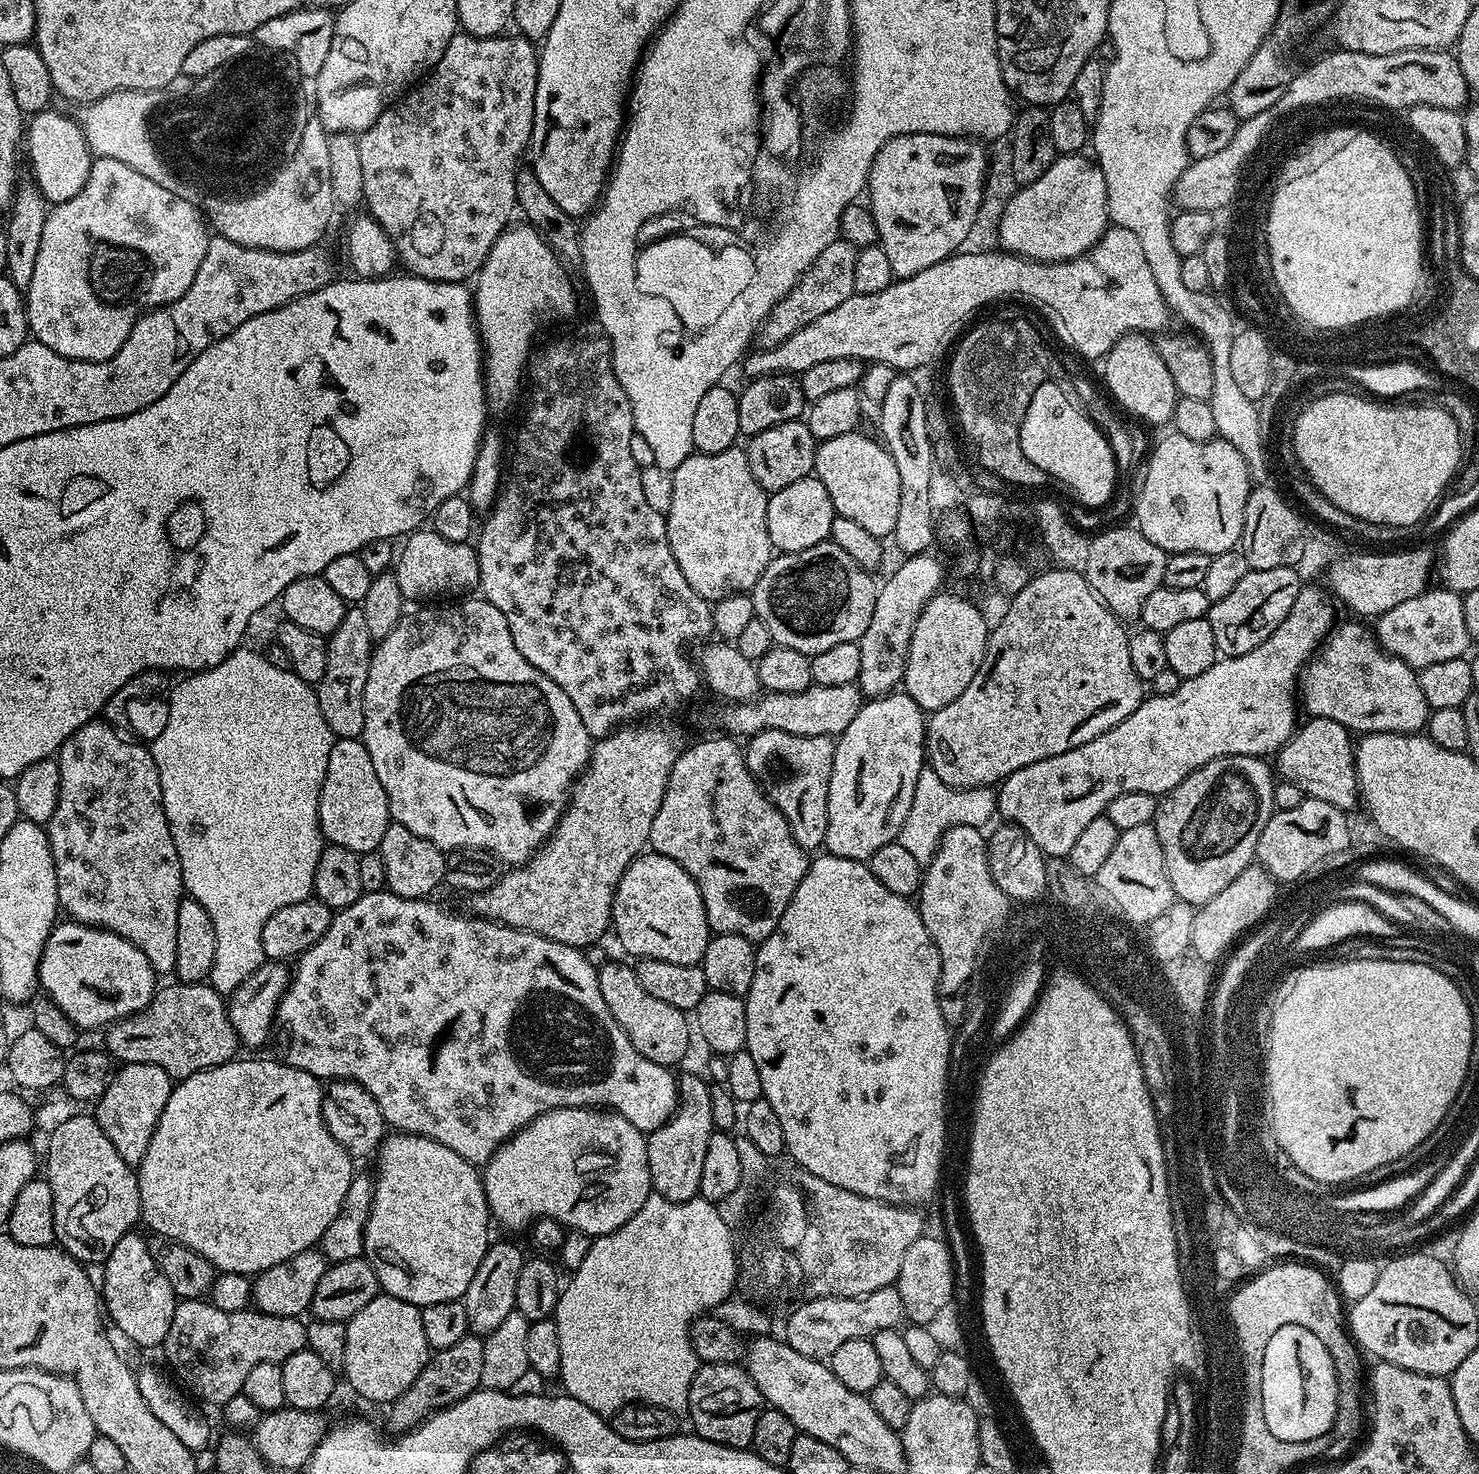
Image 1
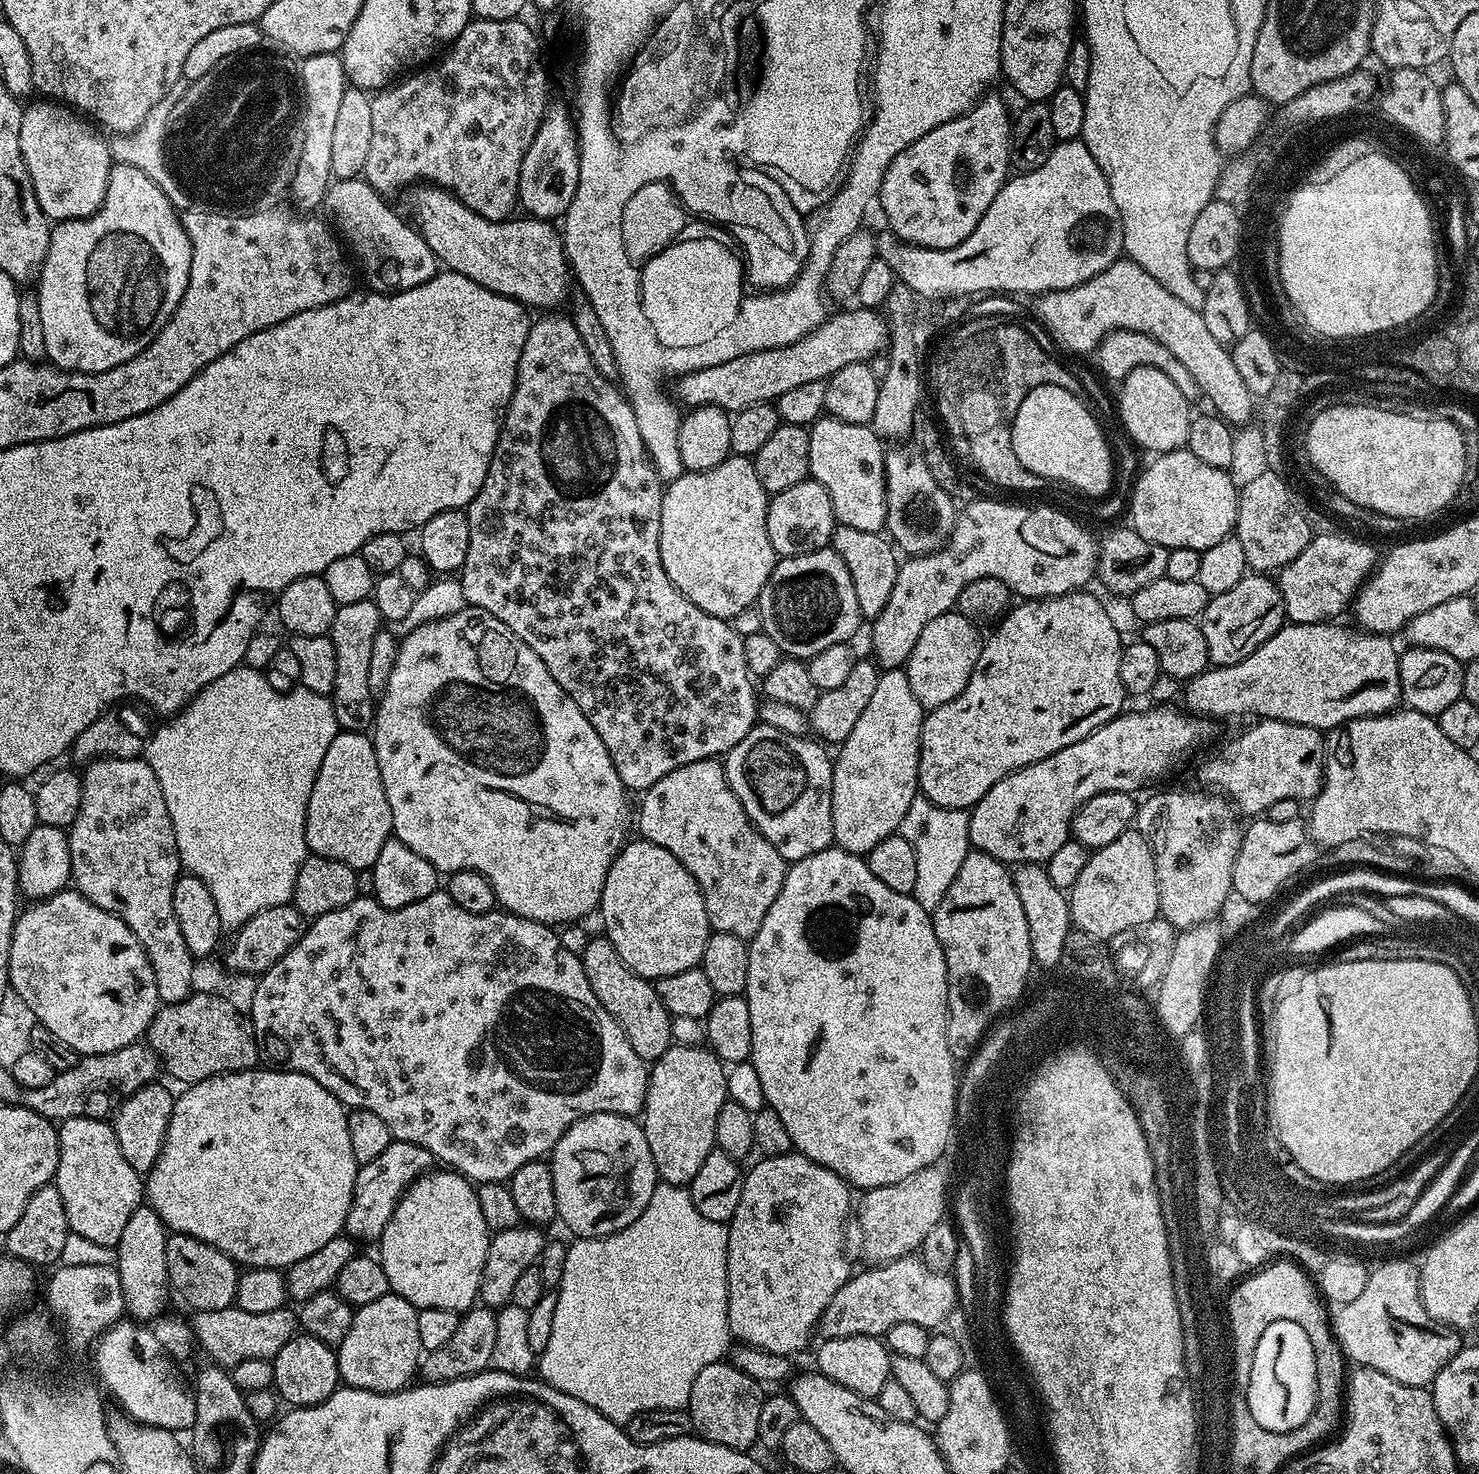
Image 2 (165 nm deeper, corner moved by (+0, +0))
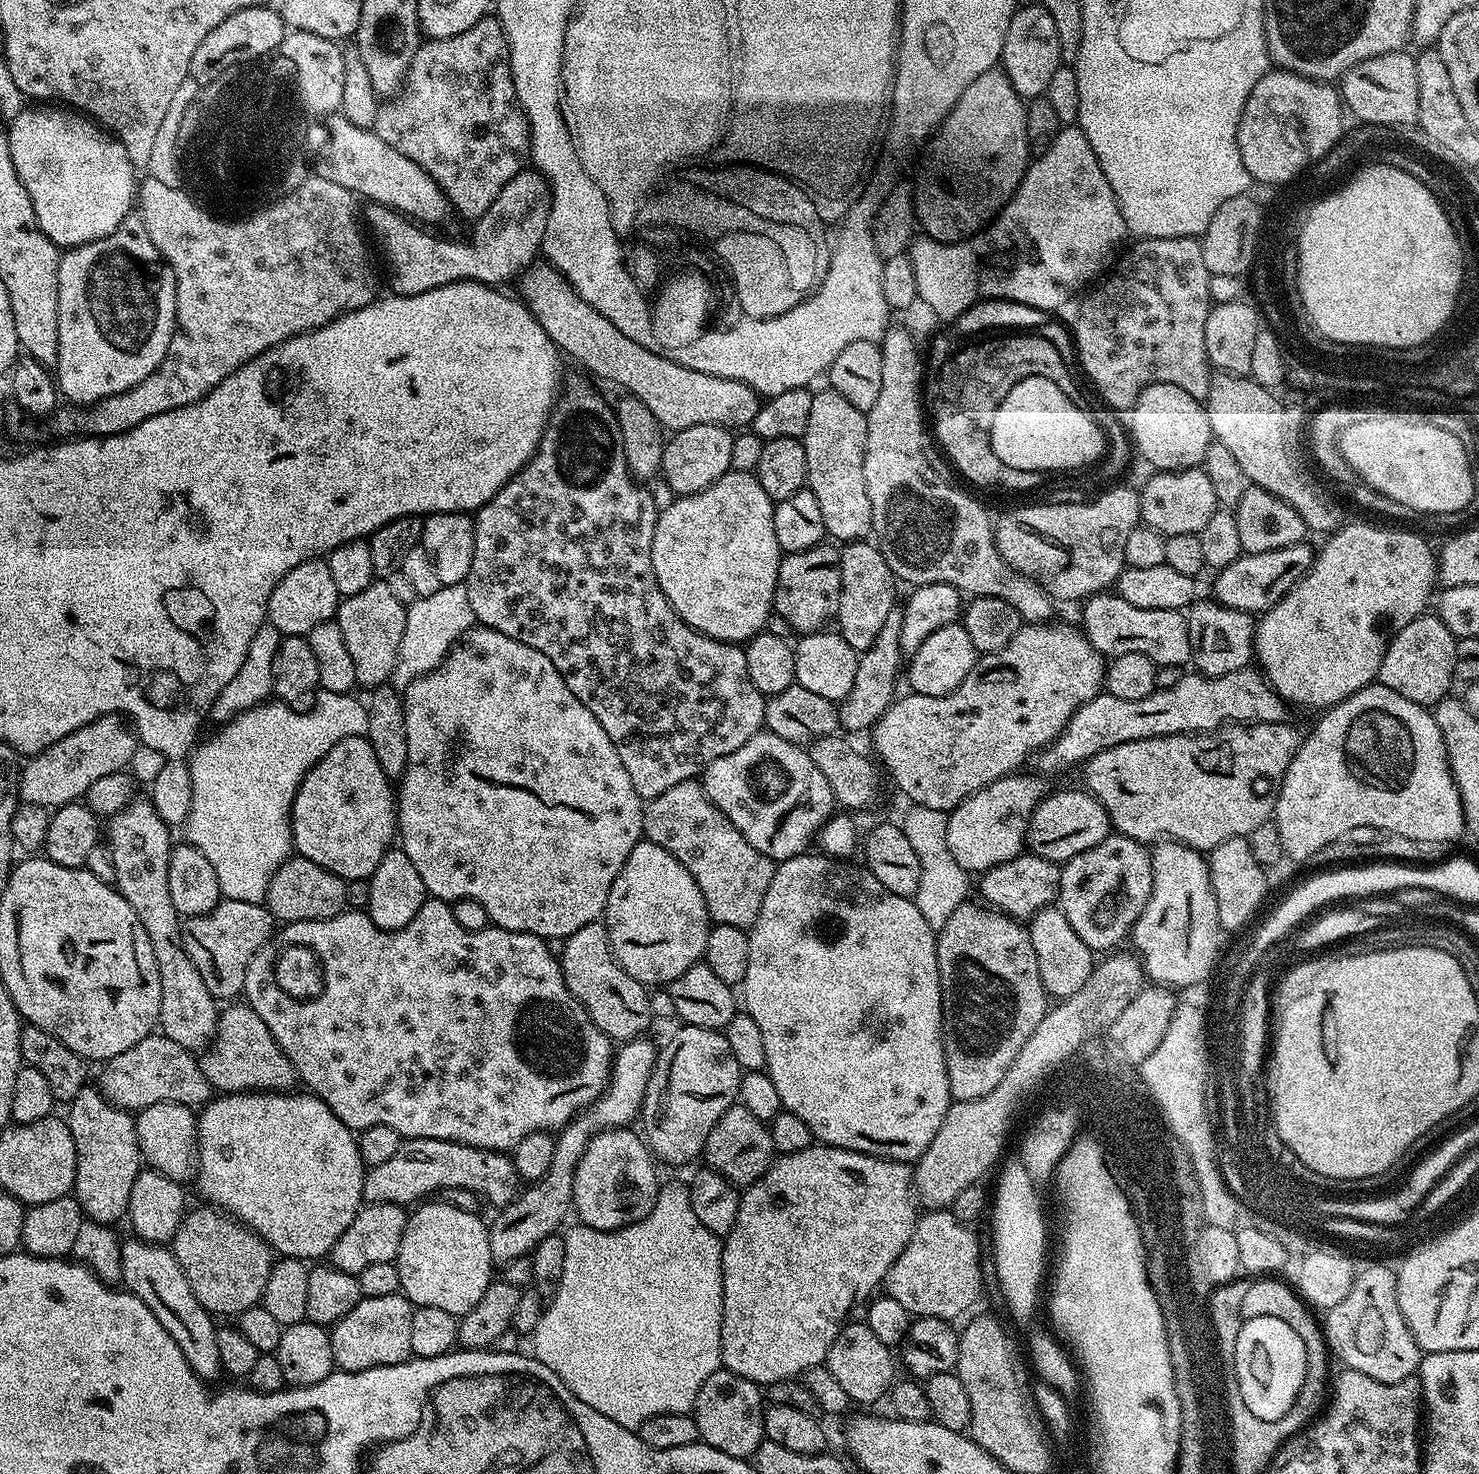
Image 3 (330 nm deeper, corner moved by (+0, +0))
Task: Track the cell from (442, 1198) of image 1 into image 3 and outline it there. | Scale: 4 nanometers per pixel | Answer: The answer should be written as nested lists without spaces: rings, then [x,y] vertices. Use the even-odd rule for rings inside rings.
[[[424,1202],[409,1215],[402,1246],[394,1261],[400,1292],[416,1308],[435,1306],[454,1317],[465,1316],[478,1306],[494,1279],[490,1254],[489,1225],[456,1204]],[[421,1207],[421,1208],[420,1208]],[[420,1208],[420,1209],[419,1209]]]

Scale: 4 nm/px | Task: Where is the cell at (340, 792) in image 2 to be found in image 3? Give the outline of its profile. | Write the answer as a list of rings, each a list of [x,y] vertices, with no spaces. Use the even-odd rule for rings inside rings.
[[[355,736],[339,740],[328,753],[316,763],[312,769],[305,774],[300,783],[300,789],[296,792],[296,797],[292,803],[292,846],[299,855],[305,856],[310,862],[318,862],[326,870],[338,874],[347,882],[349,880],[368,880],[378,870],[378,862],[393,847],[398,836],[398,825],[396,823],[396,800],[394,799],[394,788],[390,785],[390,777],[378,766],[378,758],[374,758],[374,750],[370,746],[367,736]]]

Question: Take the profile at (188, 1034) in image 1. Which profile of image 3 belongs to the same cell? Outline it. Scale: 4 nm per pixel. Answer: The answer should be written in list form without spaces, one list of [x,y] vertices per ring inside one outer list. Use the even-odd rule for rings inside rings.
[[[232,1002],[219,1013],[216,1034],[212,1043],[199,1057],[202,1074],[220,1094],[243,1094],[245,1092],[282,1092],[297,1087],[298,1077],[290,1058],[278,1046],[274,1034],[258,1018],[258,1014],[246,1002]]]

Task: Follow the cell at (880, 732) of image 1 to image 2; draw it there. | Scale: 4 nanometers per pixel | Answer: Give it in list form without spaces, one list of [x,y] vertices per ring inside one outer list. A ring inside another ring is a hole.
[[[904,668],[881,671],[878,690],[870,697],[866,710],[858,717],[850,738],[839,745],[832,765],[832,838],[835,847],[845,852],[867,854],[882,842],[882,838],[897,835],[910,802],[918,795],[920,782],[920,728],[926,710],[910,690],[910,678]]]

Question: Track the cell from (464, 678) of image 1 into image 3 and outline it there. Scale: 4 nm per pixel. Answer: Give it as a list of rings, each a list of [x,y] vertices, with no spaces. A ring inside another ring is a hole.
[[[473,626],[453,644],[435,670],[408,685],[402,699],[408,769],[398,780],[398,844],[406,858],[414,862],[414,870],[418,870],[428,896],[449,902],[474,898],[474,902],[482,902],[482,906],[486,906],[488,919],[495,927],[511,932],[529,932],[545,938],[566,938],[574,934],[574,930],[582,930],[582,926],[597,923],[608,905],[614,878],[618,878],[622,866],[626,866],[626,858],[630,858],[630,850],[634,850],[644,836],[646,804],[640,799],[638,790],[634,790],[634,782],[630,782],[630,774],[626,774],[626,766],[622,766],[622,758],[618,758],[618,750],[614,750],[610,734],[606,734],[606,730],[602,730],[602,722],[598,722],[598,718],[594,718],[594,714],[590,714],[590,710],[574,698],[554,662],[550,662],[546,654],[498,630]]]

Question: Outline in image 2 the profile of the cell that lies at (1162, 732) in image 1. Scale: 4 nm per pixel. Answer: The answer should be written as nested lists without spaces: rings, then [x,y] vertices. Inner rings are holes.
[[[1151,706],[1145,712],[1125,711],[1123,714],[1114,717],[1110,722],[1106,722],[1098,730],[1094,730],[1086,738],[1082,738],[1078,742],[1074,742],[1070,746],[1066,746],[1066,750],[1058,750],[1058,754],[1050,754],[1050,758],[1042,758],[1042,762],[1034,762],[1025,768],[1019,768],[1017,772],[1011,772],[1006,778],[1002,778],[1002,782],[994,782],[994,786],[990,786],[990,790],[986,790],[986,794],[977,804],[972,805],[970,809],[970,834],[968,835],[969,845],[977,852],[985,852],[990,854],[996,860],[1002,861],[1009,866],[1019,866],[1022,864],[1044,864],[1050,857],[1058,851],[1058,846],[1062,846],[1072,836],[1072,820],[1076,816],[1076,812],[1086,802],[1090,802],[1090,798],[1094,798],[1103,792],[1130,792],[1135,793],[1136,788],[1140,788],[1143,784],[1148,784],[1151,780],[1160,780],[1167,772],[1172,772],[1203,740],[1208,740],[1212,736],[1211,719],[1203,716],[1197,716],[1187,710],[1174,708],[1175,706]]]

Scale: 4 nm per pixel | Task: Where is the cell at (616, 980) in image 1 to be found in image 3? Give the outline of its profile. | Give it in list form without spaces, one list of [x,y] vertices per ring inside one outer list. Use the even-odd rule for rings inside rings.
[[[597,922],[574,930],[563,941],[564,949],[559,949],[558,959],[566,986],[574,998],[590,1014],[594,1026],[602,1030],[613,1042],[627,1042],[645,1035],[652,1020],[652,1004],[648,1001],[649,989],[639,984],[617,962],[612,952],[612,943],[607,927]]]

